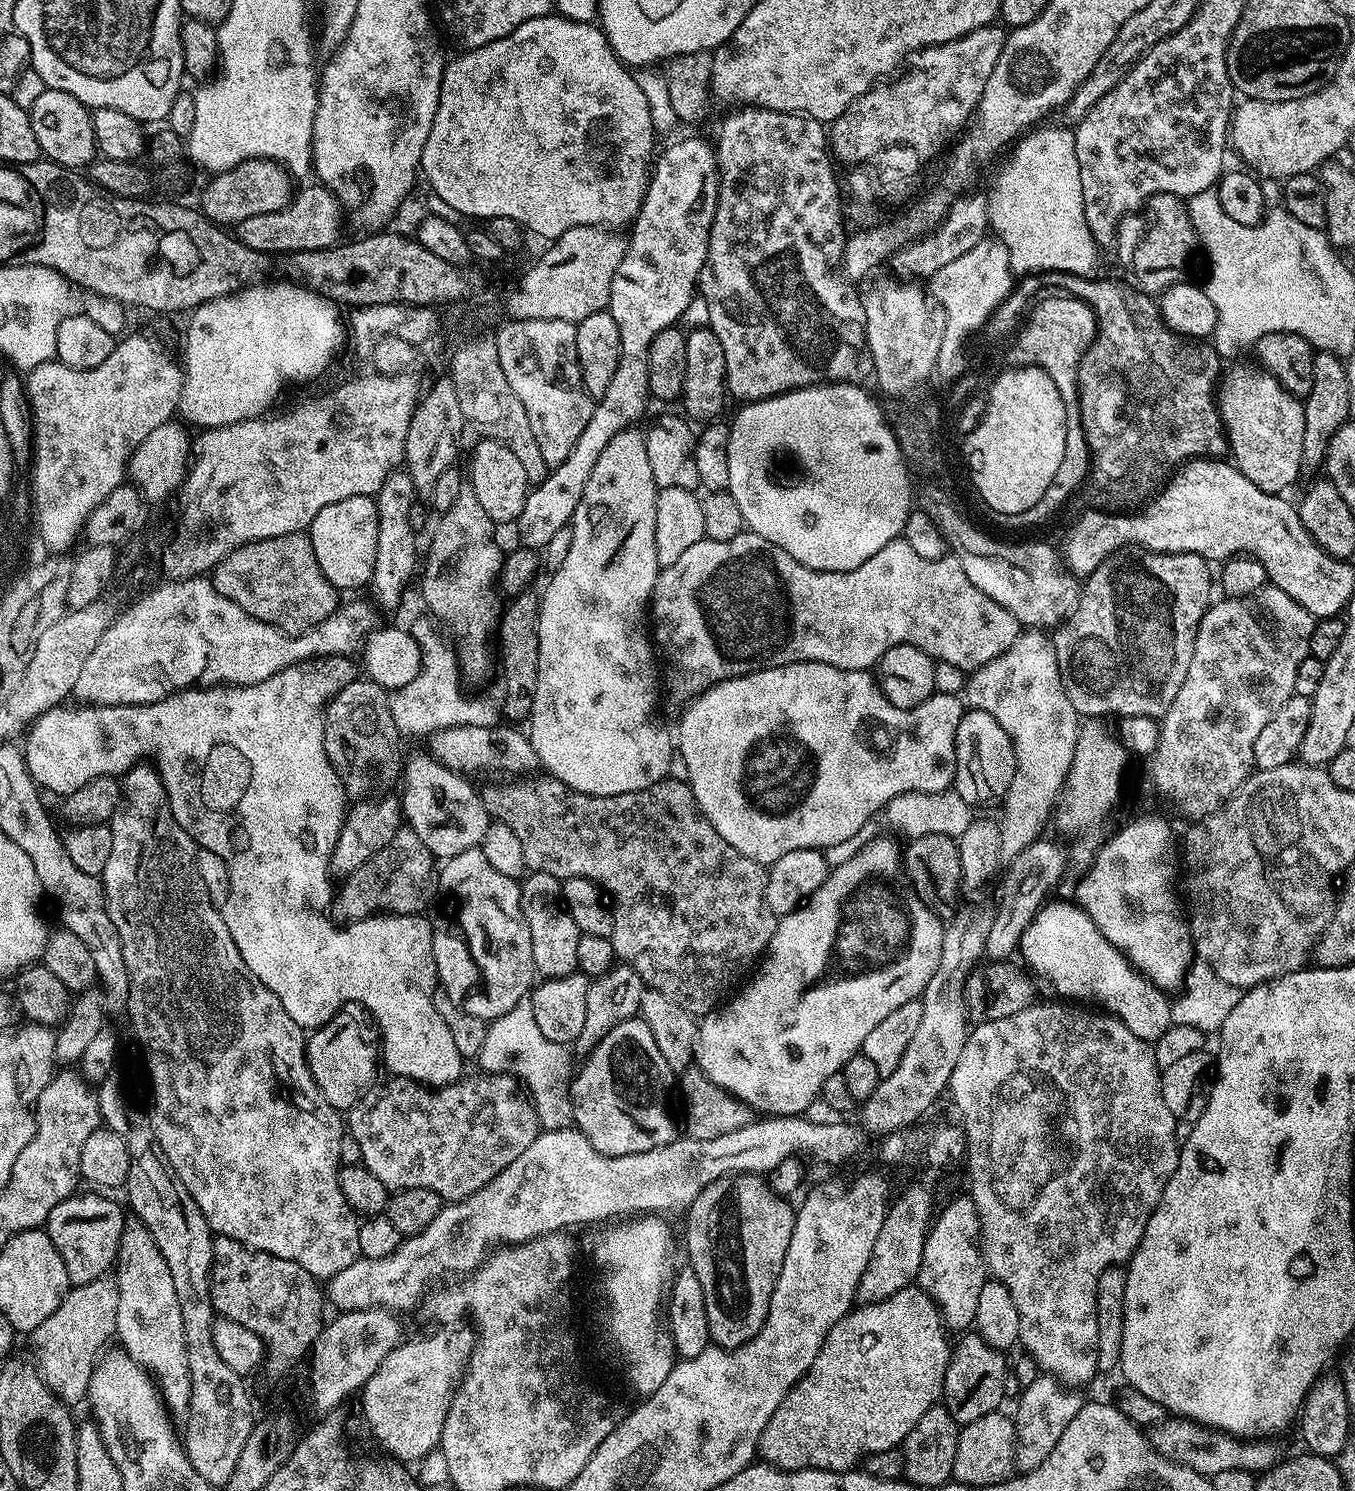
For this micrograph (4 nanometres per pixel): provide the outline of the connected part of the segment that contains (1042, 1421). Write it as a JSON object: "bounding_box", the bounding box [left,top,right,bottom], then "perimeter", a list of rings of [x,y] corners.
{"bounding_box":[1015,1374,1086,1474],"perimeter":[[[1040,1374],[1034,1378],[1034,1382],[1022,1388],[1018,1399],[1015,1401],[1016,1412],[1016,1472],[1023,1474],[1038,1470],[1042,1462],[1058,1446],[1058,1440],[1062,1438],[1062,1430],[1070,1426],[1074,1414],[1078,1414],[1080,1407],[1086,1403],[1085,1397],[1080,1397],[1079,1391],[1073,1390],[1060,1383],[1051,1374]]]}

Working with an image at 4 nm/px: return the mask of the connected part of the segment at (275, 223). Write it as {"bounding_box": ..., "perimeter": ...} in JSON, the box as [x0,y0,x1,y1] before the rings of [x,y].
{"bounding_box":[235,182,342,254],"perimeter":[[[316,182],[313,185],[313,188],[304,188],[301,192],[299,189],[295,193],[294,199],[285,204],[279,212],[258,214],[254,218],[246,218],[240,224],[235,225],[236,239],[265,254],[316,252],[319,248],[333,247],[341,239],[342,209],[340,201],[323,184]]]}

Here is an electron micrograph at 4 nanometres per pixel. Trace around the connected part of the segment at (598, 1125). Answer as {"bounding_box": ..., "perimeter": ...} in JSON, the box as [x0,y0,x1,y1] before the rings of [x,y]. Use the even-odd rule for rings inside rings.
{"bounding_box":[571,1018,678,1156],"perimeter":[[[639,1018],[623,1020],[593,1046],[583,1057],[584,1065],[571,1077],[571,1097],[575,1127],[589,1139],[594,1148],[604,1156],[642,1154],[656,1147],[666,1147],[678,1136],[672,1112],[668,1109],[668,1091],[672,1088],[674,1073],[666,1066],[650,1026]]]}

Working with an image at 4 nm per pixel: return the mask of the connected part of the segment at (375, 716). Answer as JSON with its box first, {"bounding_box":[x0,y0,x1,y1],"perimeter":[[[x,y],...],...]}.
{"bounding_box":[324,678,402,801],"perimeter":[[[369,678],[351,680],[338,690],[338,694],[328,701],[324,709],[324,749],[326,758],[340,775],[344,791],[353,801],[375,798],[397,787],[402,776],[402,760],[396,757],[398,733],[388,713],[389,693]]]}

